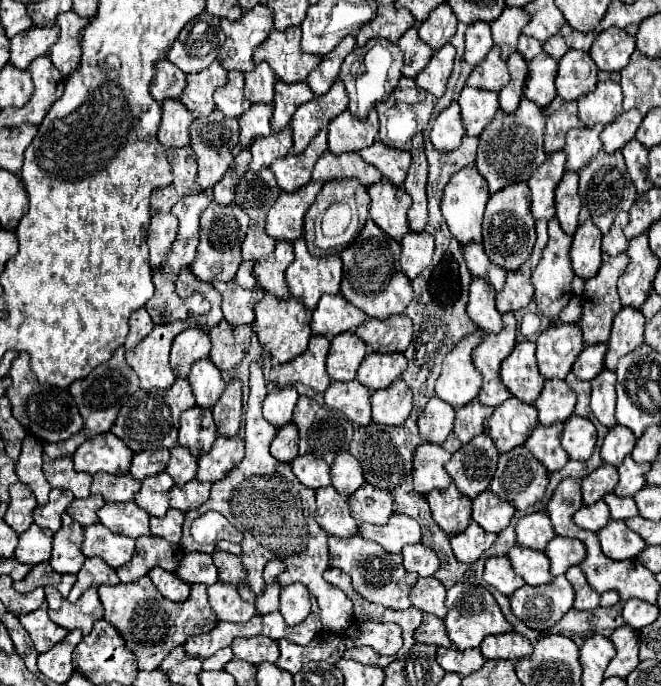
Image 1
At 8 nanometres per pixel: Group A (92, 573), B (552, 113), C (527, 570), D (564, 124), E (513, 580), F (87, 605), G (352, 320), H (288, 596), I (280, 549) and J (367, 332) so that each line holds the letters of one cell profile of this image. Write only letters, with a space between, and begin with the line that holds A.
A
B D
C
E
F
G
H
I
J

